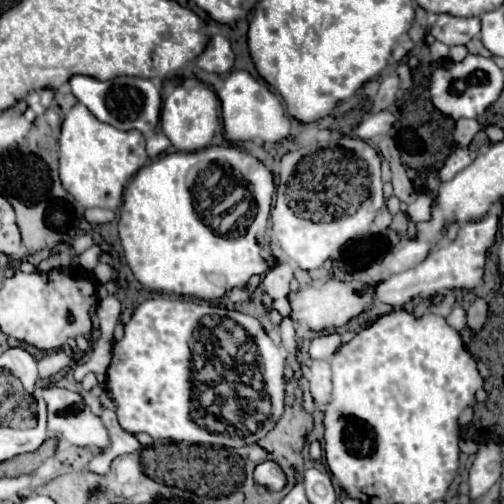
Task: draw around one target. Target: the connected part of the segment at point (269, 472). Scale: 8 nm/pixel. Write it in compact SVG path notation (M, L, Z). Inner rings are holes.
M265 461L255 469L255 483L265 485L269 491L281 491L285 485L285 473L279 469L277 463Z

